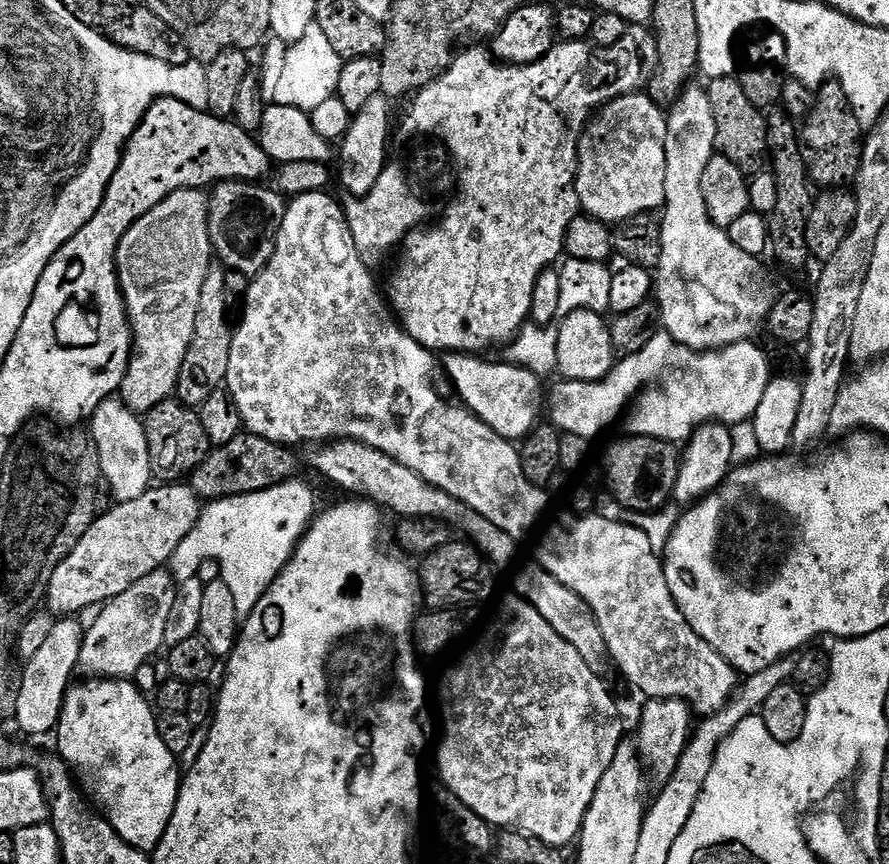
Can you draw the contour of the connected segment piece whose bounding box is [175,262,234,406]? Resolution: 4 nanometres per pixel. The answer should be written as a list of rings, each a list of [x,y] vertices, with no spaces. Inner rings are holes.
[[[213,262],[208,266],[206,279],[202,281],[202,294],[198,298],[198,314],[194,318],[194,338],[190,342],[190,350],[186,350],[186,358],[182,362],[182,370],[178,374],[175,395],[180,403],[198,406],[210,398],[210,394],[217,391],[228,379],[230,366],[230,346],[232,345],[233,325],[228,325],[228,303],[230,297],[226,290],[225,269],[219,263]]]

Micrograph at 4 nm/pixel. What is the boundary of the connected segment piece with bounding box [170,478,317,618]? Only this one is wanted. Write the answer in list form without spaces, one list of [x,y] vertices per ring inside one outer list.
[[[300,478],[288,480],[284,484],[254,494],[228,496],[225,500],[205,503],[196,525],[190,530],[190,534],[186,534],[186,538],[182,538],[182,542],[178,542],[178,550],[174,550],[170,561],[173,577],[181,581],[191,580],[202,562],[217,560],[220,564],[220,579],[224,580],[234,593],[234,606],[238,606],[238,614],[241,618],[250,615],[262,594],[266,594],[266,590],[276,581],[314,519],[317,511],[316,496],[312,493],[311,486],[303,484],[302,481]]]

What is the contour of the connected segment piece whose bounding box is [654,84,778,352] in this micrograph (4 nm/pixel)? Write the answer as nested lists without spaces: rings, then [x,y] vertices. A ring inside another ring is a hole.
[[[689,85],[683,95],[675,102],[669,111],[667,134],[666,134],[666,198],[662,215],[659,217],[660,222],[660,241],[662,242],[662,254],[660,255],[660,264],[654,269],[654,300],[658,305],[658,320],[662,325],[663,331],[674,337],[682,346],[690,346],[697,352],[710,352],[717,348],[725,348],[731,344],[737,344],[743,340],[752,340],[755,332],[761,331],[762,325],[767,321],[772,303],[775,302],[778,295],[777,289],[772,289],[772,280],[768,277],[766,269],[760,265],[761,261],[755,256],[746,254],[743,250],[738,250],[734,242],[730,242],[727,231],[723,227],[716,225],[707,214],[706,202],[702,196],[702,174],[706,169],[706,164],[710,162],[714,155],[714,149],[717,140],[717,127],[714,123],[713,110],[710,108],[710,100],[707,91],[700,85]]]

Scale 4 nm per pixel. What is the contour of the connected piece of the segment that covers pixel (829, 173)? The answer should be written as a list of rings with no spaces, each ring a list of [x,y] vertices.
[[[838,82],[820,85],[814,110],[803,121],[802,128],[804,140],[800,156],[804,159],[804,170],[809,181],[820,190],[840,190],[851,185],[859,172],[864,140],[858,118],[853,114],[850,102]]]

